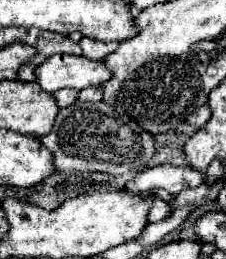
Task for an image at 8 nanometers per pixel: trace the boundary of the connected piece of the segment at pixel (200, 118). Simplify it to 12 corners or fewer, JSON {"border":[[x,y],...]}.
{"border":[[209,107],[193,111],[187,117],[193,127],[201,129],[209,121]]}

